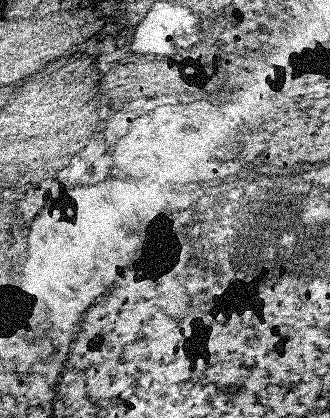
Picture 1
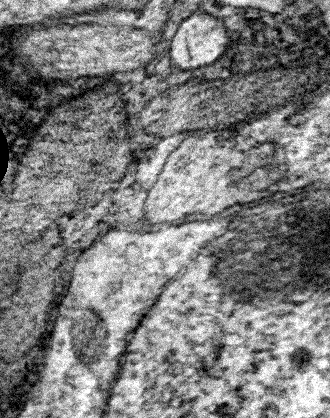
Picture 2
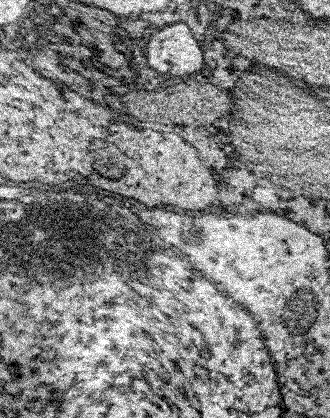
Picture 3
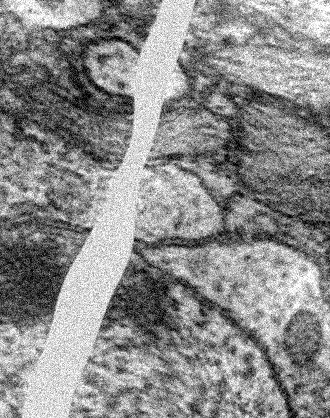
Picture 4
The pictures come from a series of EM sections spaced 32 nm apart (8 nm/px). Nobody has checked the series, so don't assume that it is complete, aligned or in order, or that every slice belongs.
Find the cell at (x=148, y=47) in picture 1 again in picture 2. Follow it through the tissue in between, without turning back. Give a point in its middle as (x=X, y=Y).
(x=199, y=39)

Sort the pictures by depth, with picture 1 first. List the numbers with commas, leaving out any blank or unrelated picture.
1, 3, 4, 2

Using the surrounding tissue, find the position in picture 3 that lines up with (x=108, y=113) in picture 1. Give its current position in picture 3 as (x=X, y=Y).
(x=218, y=138)

